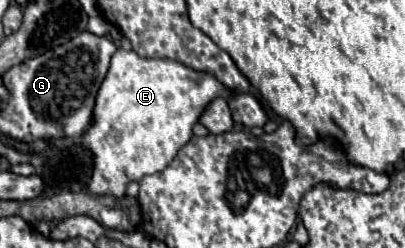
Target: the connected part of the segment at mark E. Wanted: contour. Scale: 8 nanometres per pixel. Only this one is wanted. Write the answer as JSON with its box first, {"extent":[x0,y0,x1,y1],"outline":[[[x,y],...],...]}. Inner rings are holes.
{"extent":[81,48,231,196],"outline":[[[119,48],[97,92],[93,122],[81,136],[81,146],[93,154],[93,172],[87,190],[97,196],[125,196],[127,184],[145,174],[161,172],[181,146],[193,136],[191,128],[203,108],[217,96],[231,96],[211,74],[191,70],[175,60],[141,58]]]}

